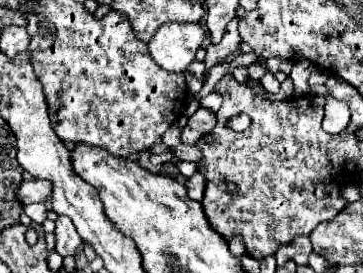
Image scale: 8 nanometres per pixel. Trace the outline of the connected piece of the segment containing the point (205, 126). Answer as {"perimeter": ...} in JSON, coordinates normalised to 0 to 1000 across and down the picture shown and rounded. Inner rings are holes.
{"perimeter":[[[556,392],[518,436],[518,458],[501,480],[501,516],[507,524],[545,524],[567,487],[584,480],[590,458],[595,458],[595,414]]]}

